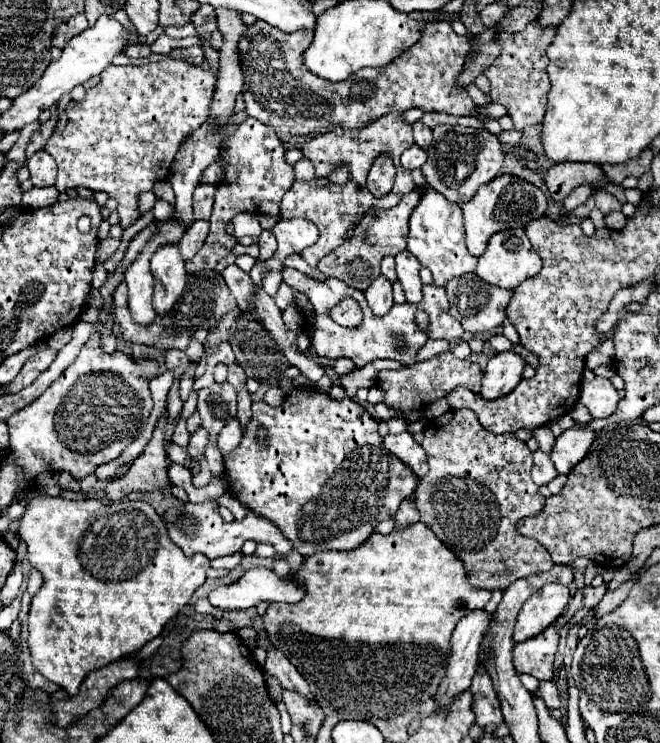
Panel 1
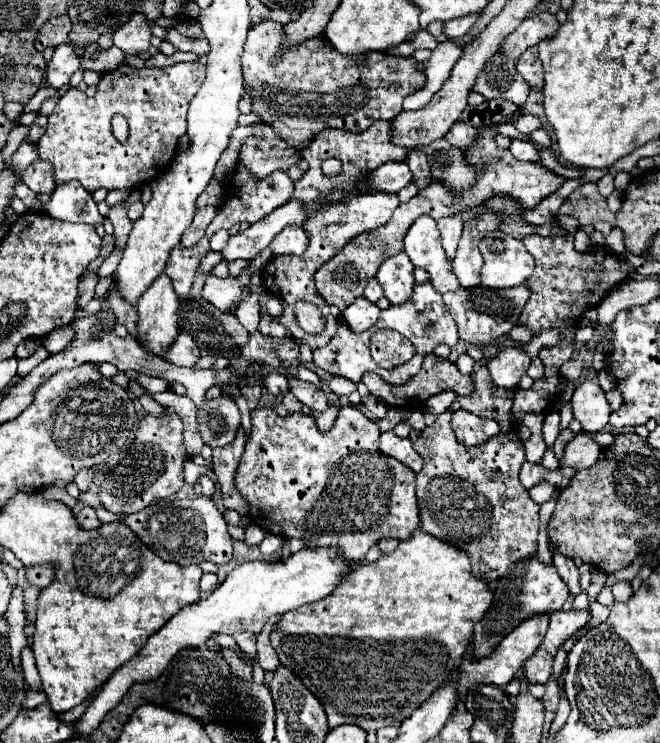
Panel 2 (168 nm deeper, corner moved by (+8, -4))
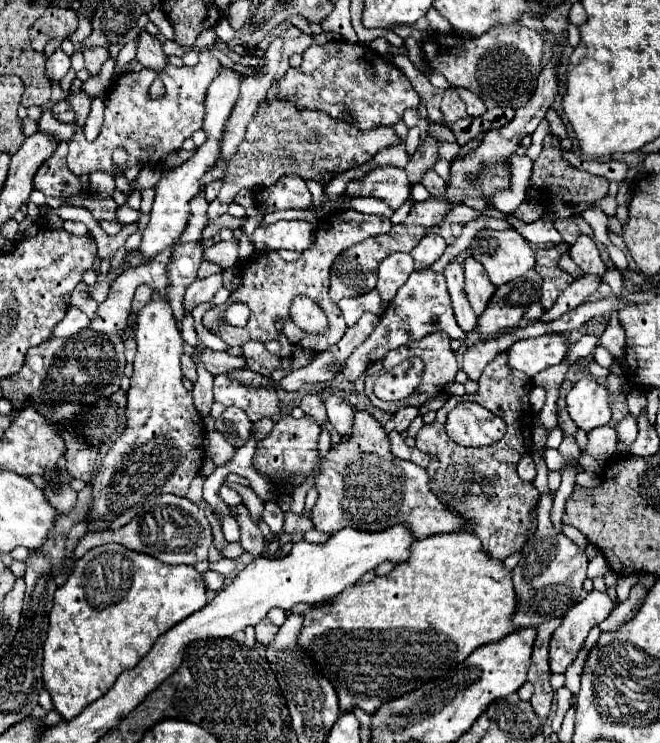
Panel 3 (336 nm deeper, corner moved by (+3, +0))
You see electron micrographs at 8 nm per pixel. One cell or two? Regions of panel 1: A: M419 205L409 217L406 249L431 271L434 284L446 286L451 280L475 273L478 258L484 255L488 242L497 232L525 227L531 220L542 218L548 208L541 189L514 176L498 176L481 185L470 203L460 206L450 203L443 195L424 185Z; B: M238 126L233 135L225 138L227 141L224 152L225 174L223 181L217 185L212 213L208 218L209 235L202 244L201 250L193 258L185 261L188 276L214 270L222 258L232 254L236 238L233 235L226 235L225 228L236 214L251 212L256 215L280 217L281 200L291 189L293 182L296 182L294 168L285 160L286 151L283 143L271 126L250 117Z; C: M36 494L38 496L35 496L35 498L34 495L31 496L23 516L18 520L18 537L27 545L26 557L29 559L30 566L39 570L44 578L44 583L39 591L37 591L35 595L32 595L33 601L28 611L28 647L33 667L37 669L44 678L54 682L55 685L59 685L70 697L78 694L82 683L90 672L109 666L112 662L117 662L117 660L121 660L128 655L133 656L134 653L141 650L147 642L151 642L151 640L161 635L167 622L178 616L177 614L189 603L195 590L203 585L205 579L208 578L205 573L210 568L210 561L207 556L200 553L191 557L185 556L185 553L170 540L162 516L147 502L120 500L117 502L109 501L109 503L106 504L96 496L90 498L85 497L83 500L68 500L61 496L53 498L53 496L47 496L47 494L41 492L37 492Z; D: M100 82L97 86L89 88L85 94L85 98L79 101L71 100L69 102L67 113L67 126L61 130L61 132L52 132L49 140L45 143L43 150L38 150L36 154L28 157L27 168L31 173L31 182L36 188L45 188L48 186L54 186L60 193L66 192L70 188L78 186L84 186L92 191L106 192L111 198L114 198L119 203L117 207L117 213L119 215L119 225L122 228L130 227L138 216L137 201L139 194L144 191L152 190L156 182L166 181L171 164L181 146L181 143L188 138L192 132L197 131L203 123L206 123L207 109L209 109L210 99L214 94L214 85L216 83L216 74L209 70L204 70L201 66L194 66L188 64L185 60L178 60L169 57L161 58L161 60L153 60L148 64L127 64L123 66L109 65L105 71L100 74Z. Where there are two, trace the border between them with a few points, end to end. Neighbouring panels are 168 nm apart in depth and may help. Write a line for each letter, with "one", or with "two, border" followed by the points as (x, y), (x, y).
A: two, border (460, 207), (465, 247), (477, 259)
B: one
C: one
D: two, border (44, 148), (56, 166), (57, 172), (54, 185)

